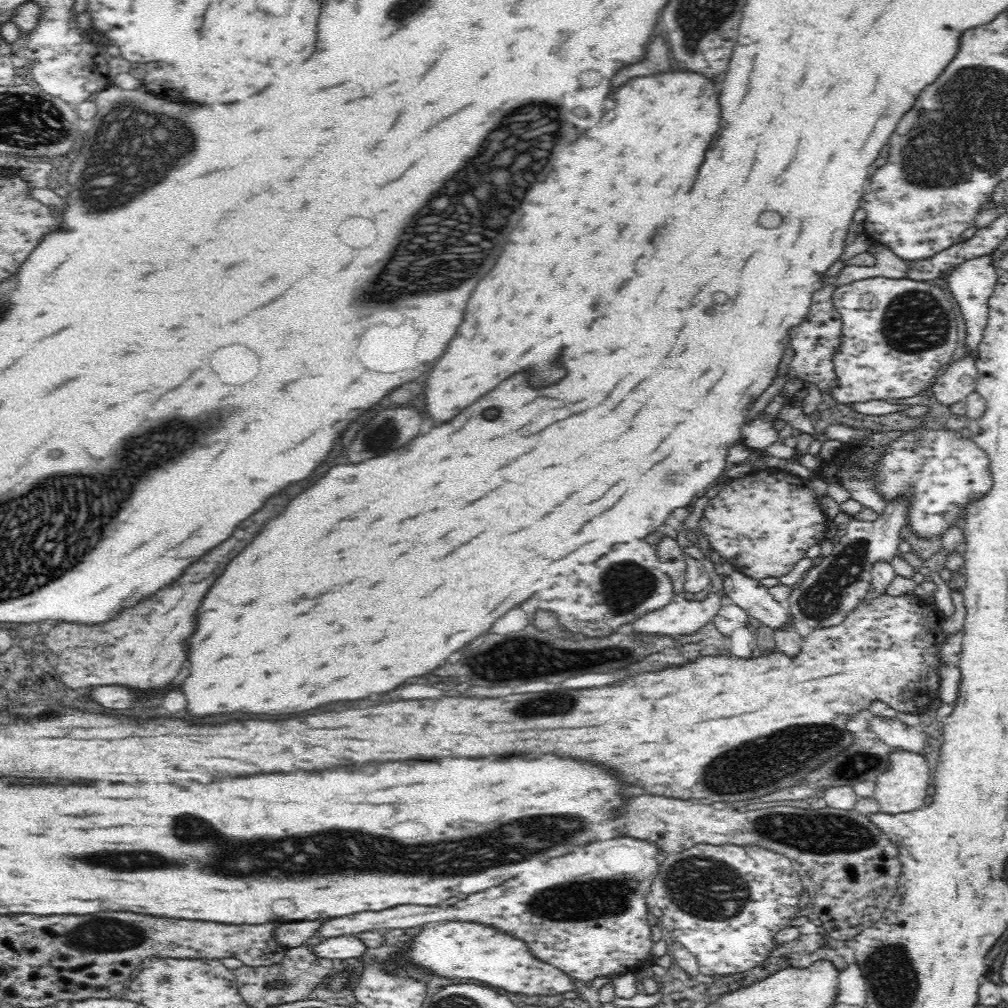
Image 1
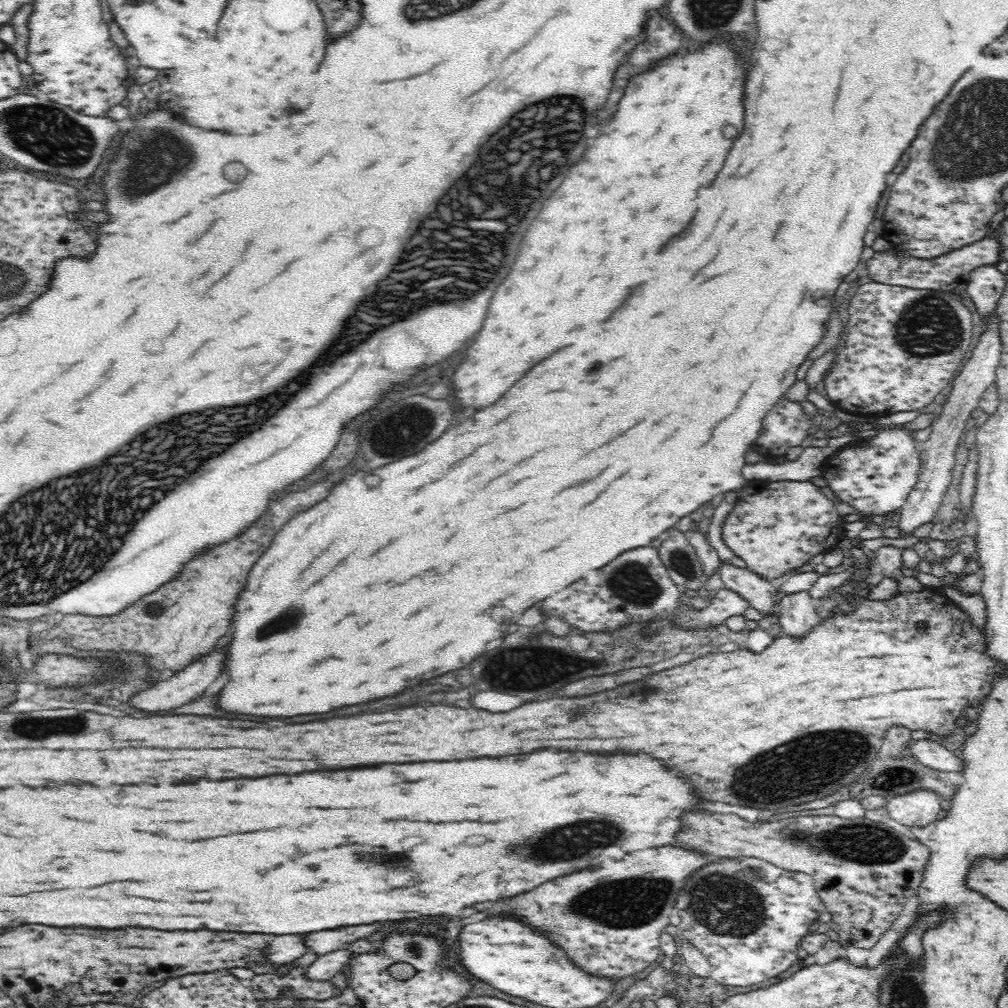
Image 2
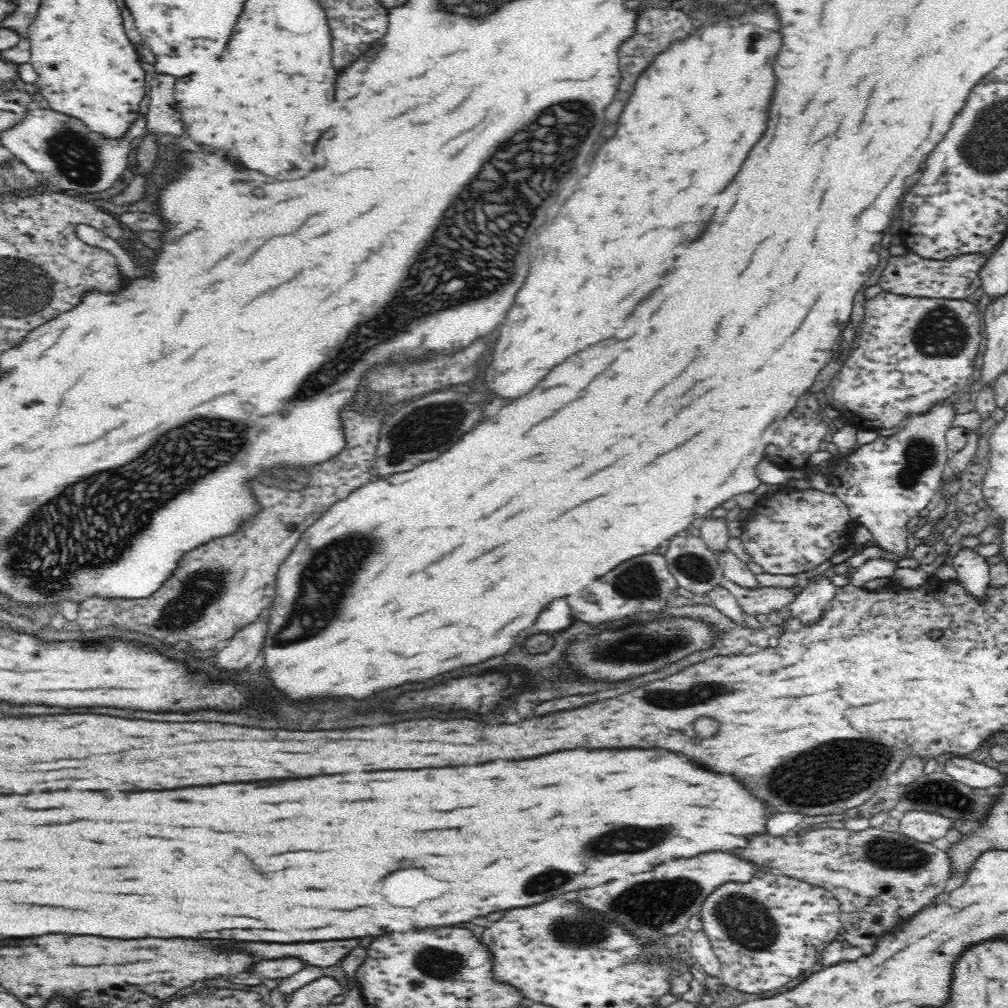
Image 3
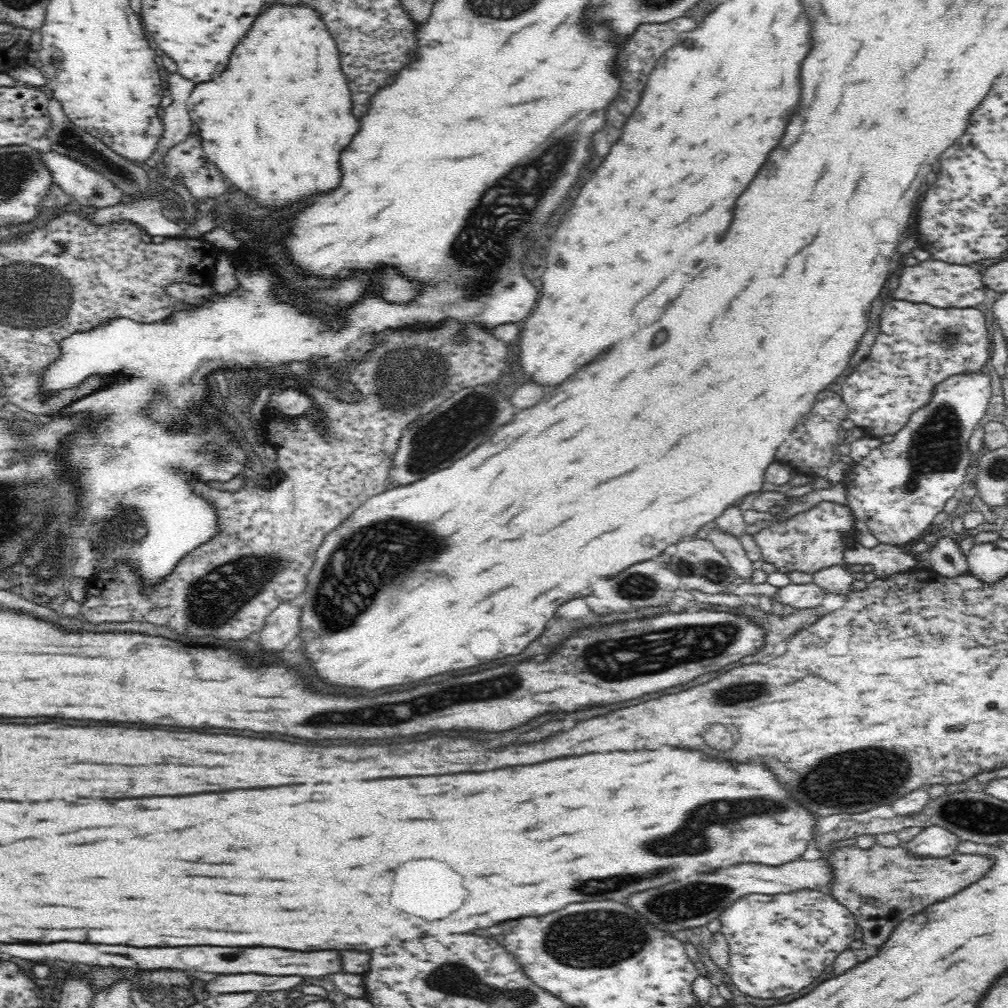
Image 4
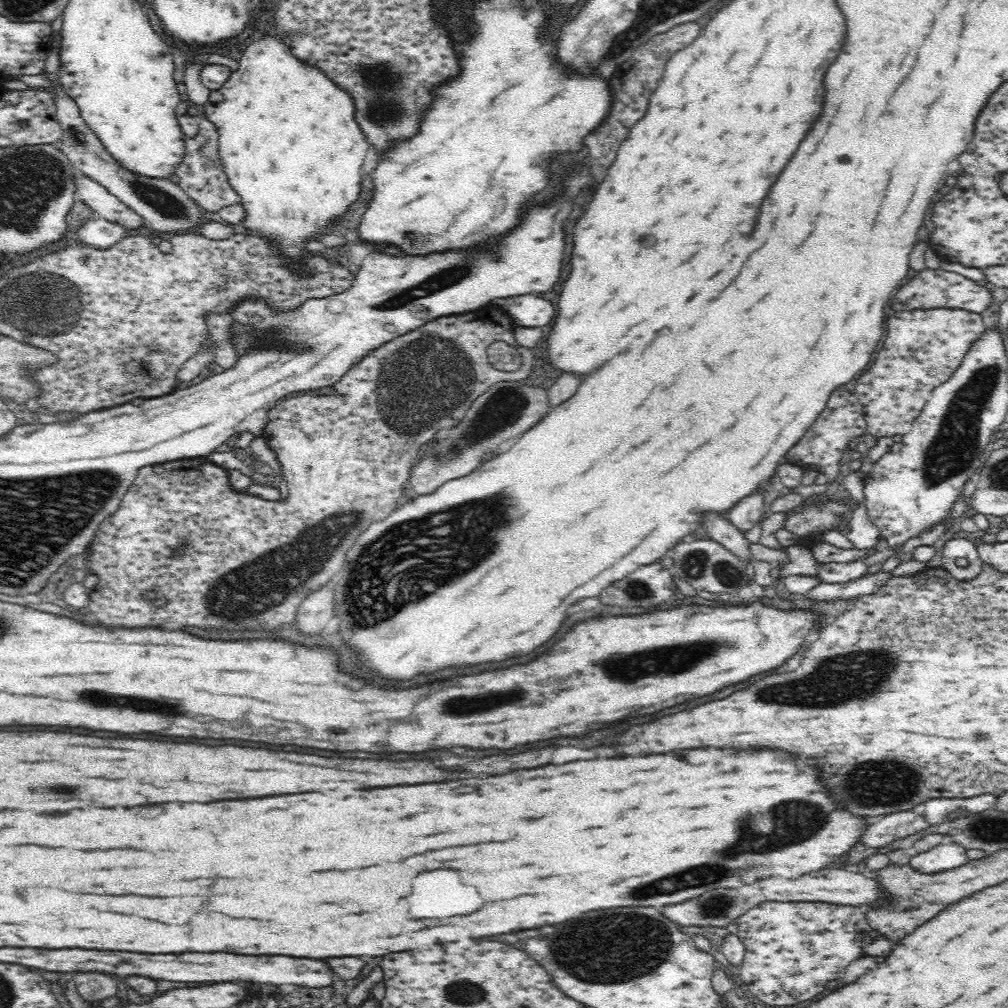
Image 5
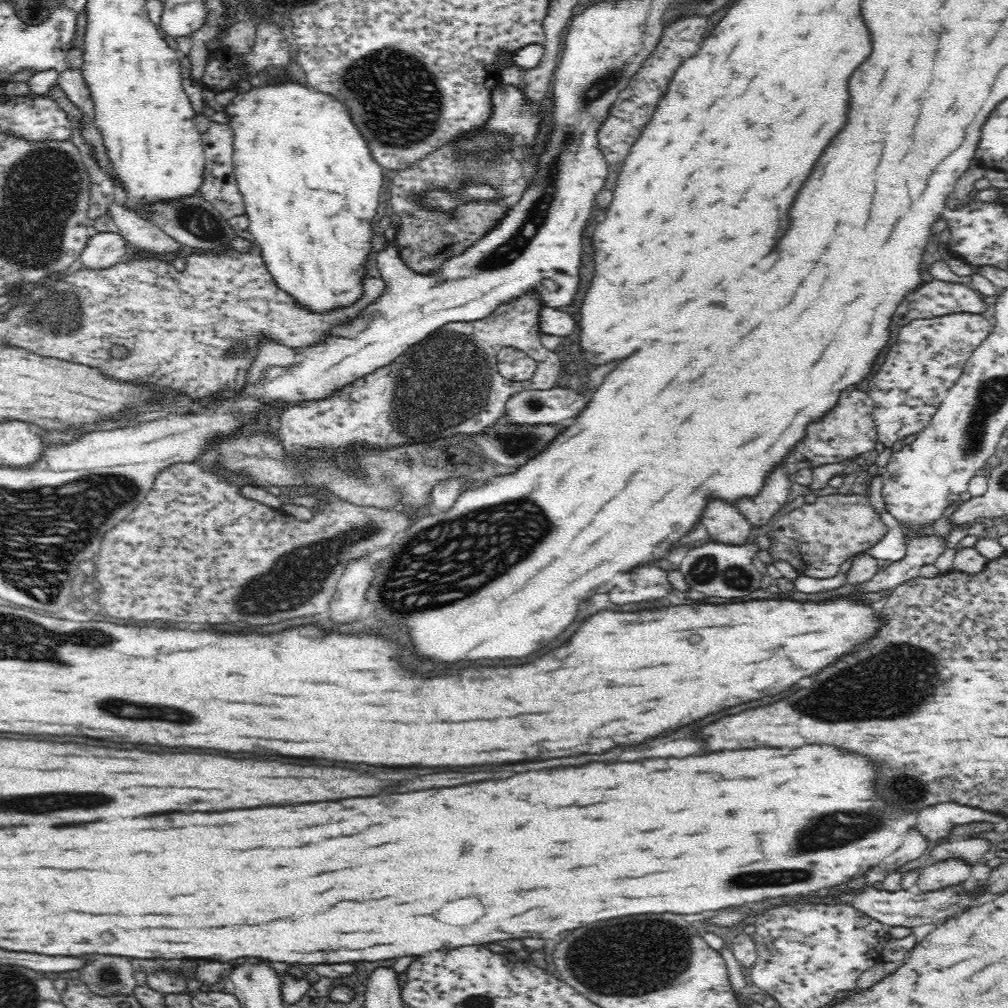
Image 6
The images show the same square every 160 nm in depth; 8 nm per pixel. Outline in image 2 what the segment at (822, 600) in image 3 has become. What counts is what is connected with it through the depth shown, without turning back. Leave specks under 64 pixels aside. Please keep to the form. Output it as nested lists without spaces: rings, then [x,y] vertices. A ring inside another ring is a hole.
[[[808,591],[781,595],[778,609],[782,635],[802,638],[818,626],[822,620],[816,616],[814,605]]]

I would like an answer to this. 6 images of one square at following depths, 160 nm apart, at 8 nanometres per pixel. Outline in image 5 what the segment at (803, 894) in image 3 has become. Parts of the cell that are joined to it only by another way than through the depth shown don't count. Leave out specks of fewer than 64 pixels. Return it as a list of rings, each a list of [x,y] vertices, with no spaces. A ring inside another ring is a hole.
[[[760,901],[752,908],[746,909],[740,916],[737,916],[733,922],[736,923],[735,936],[740,939],[742,946],[744,947],[744,954],[741,963],[737,965],[738,974],[737,982],[746,984],[746,988],[764,1002],[764,1004],[796,1004],[796,1002],[802,1002],[802,1000],[808,1000],[808,998],[814,998],[814,994],[820,994],[824,992],[824,986],[828,980],[834,980],[841,975],[845,974],[846,969],[857,959],[865,955],[864,947],[871,944],[876,939],[876,931],[872,931],[872,928],[868,926],[863,918],[864,907],[858,905],[843,905],[834,904],[830,901]]]

